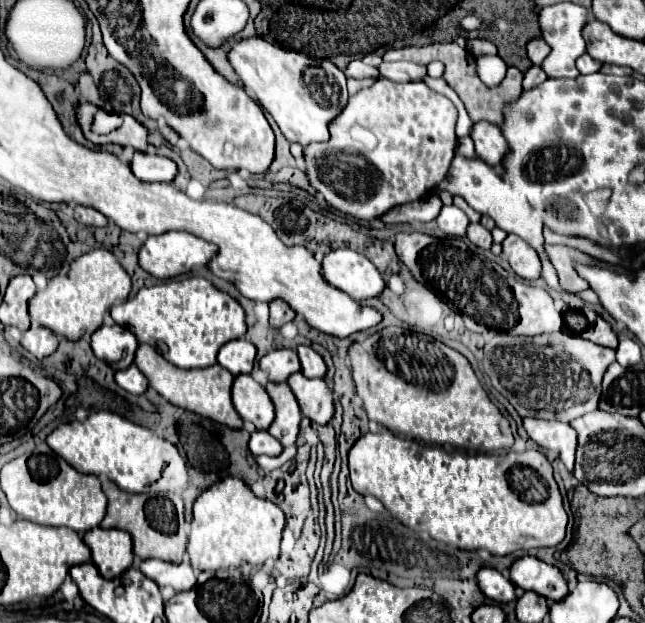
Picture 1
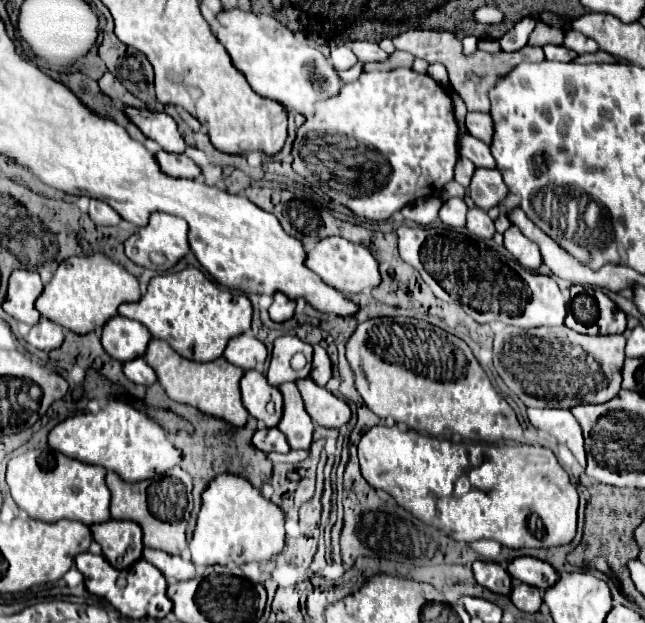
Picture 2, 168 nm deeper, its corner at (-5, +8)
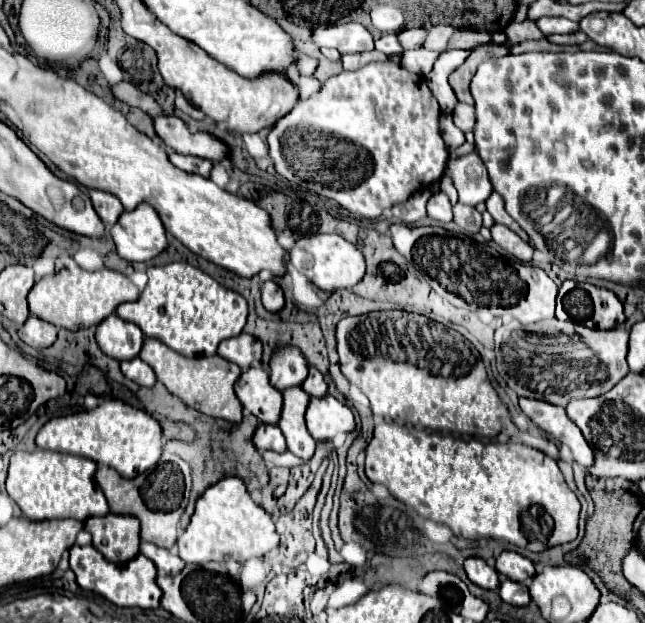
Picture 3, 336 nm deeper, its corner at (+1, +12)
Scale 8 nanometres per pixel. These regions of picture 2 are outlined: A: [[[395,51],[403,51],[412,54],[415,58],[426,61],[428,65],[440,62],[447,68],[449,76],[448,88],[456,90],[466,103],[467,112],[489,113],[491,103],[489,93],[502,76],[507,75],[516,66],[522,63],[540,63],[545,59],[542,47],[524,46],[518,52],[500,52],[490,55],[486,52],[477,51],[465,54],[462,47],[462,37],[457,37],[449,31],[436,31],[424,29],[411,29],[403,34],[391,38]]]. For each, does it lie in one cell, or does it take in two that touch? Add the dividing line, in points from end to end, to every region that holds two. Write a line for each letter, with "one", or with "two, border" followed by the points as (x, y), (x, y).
A: one

